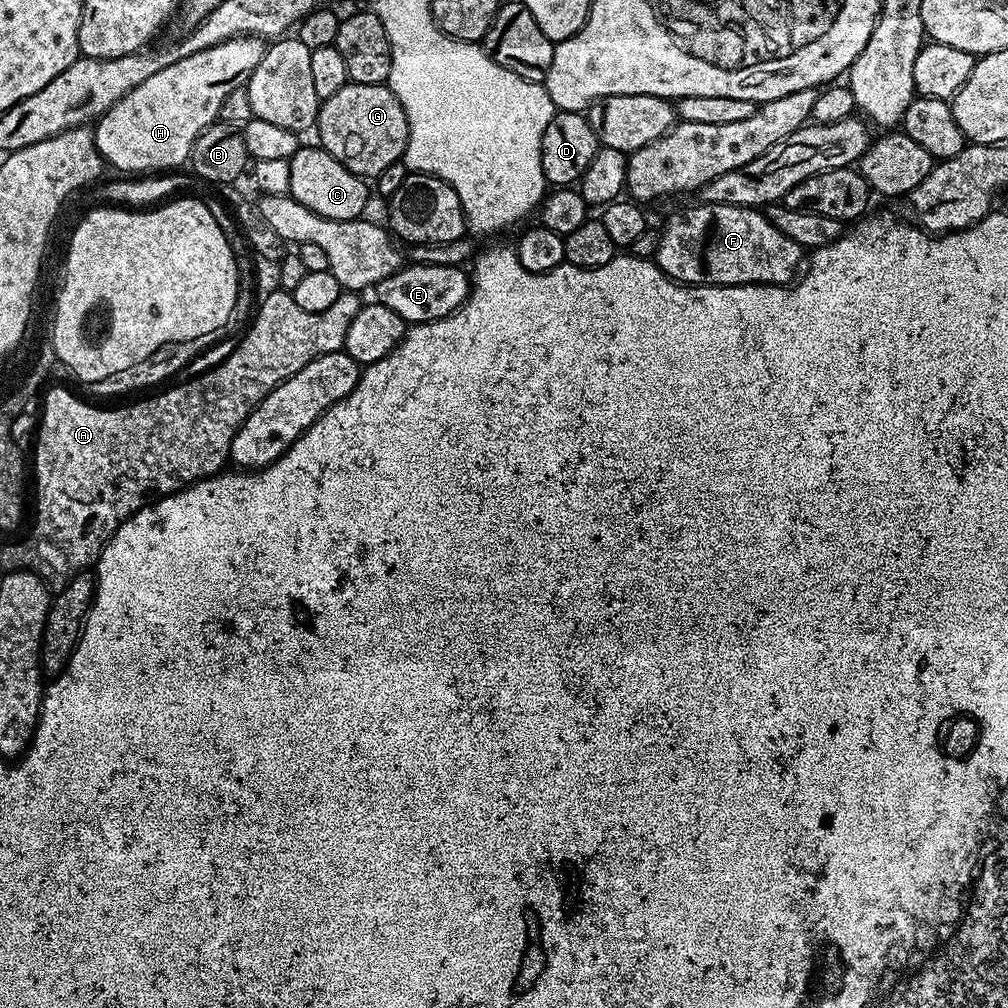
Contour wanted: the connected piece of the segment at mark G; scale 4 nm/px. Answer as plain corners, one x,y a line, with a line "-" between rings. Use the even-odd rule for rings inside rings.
387,83
383,84
344,84
338,94
330,94
320,106
320,113
316,119
315,135
320,135
319,147
325,148
346,170
356,176
375,178
382,174
392,163
404,159
404,151
408,145
408,119
402,102
392,92

